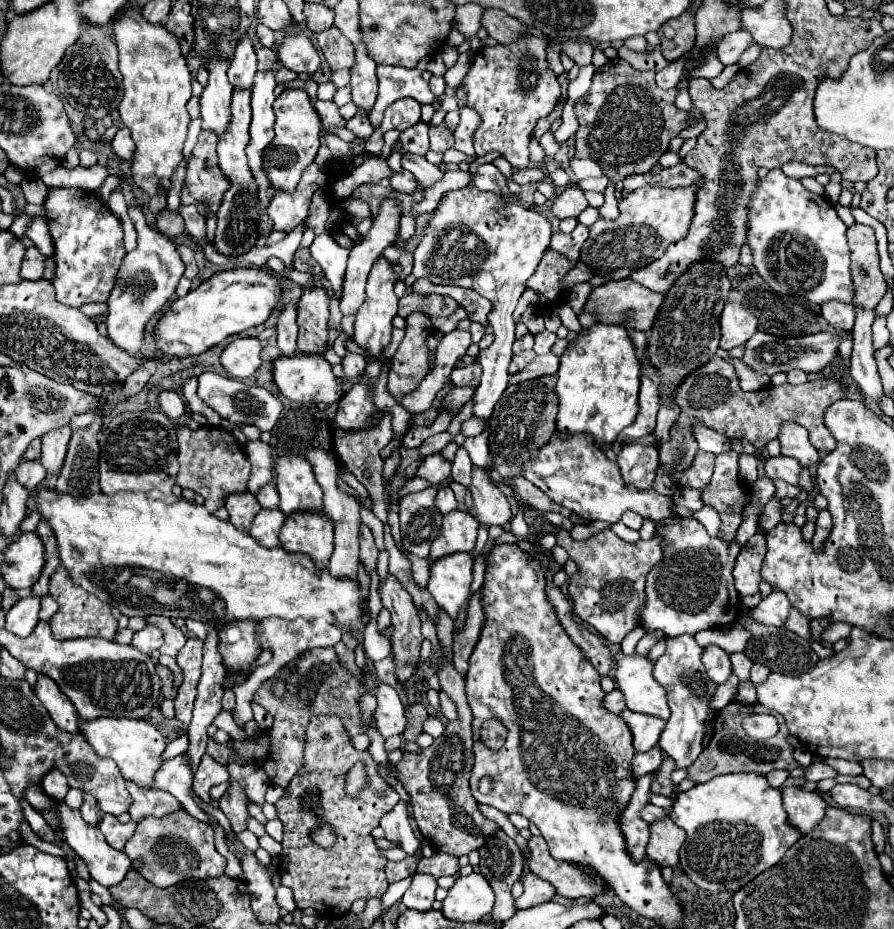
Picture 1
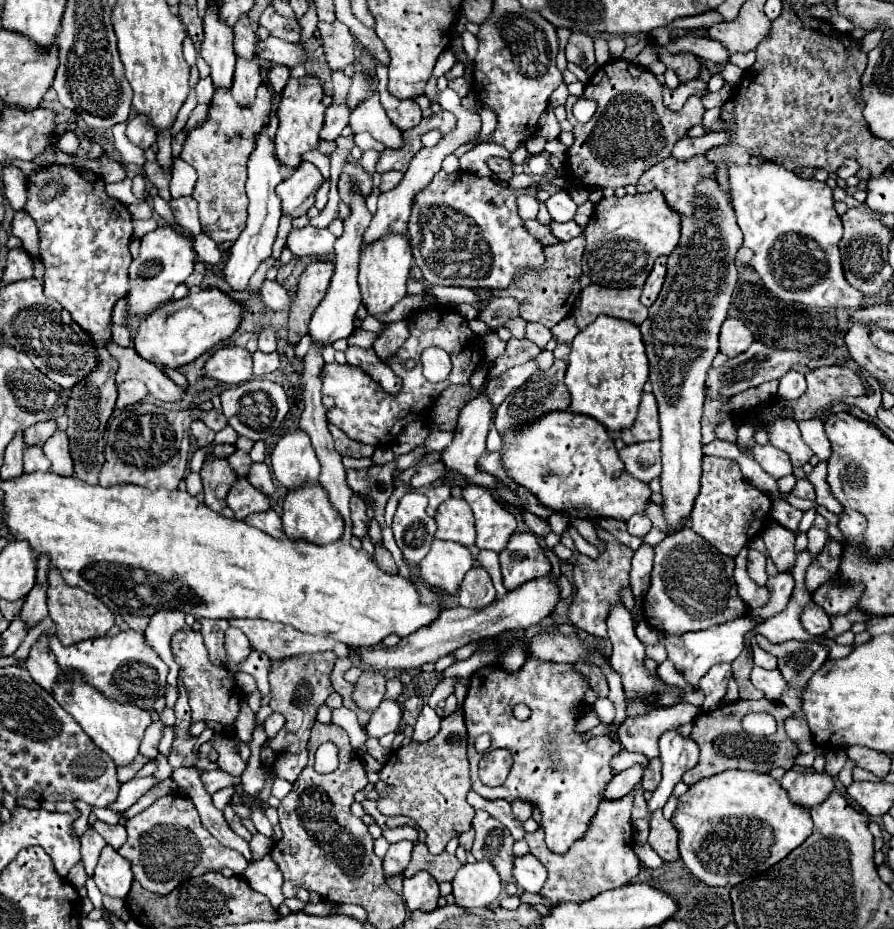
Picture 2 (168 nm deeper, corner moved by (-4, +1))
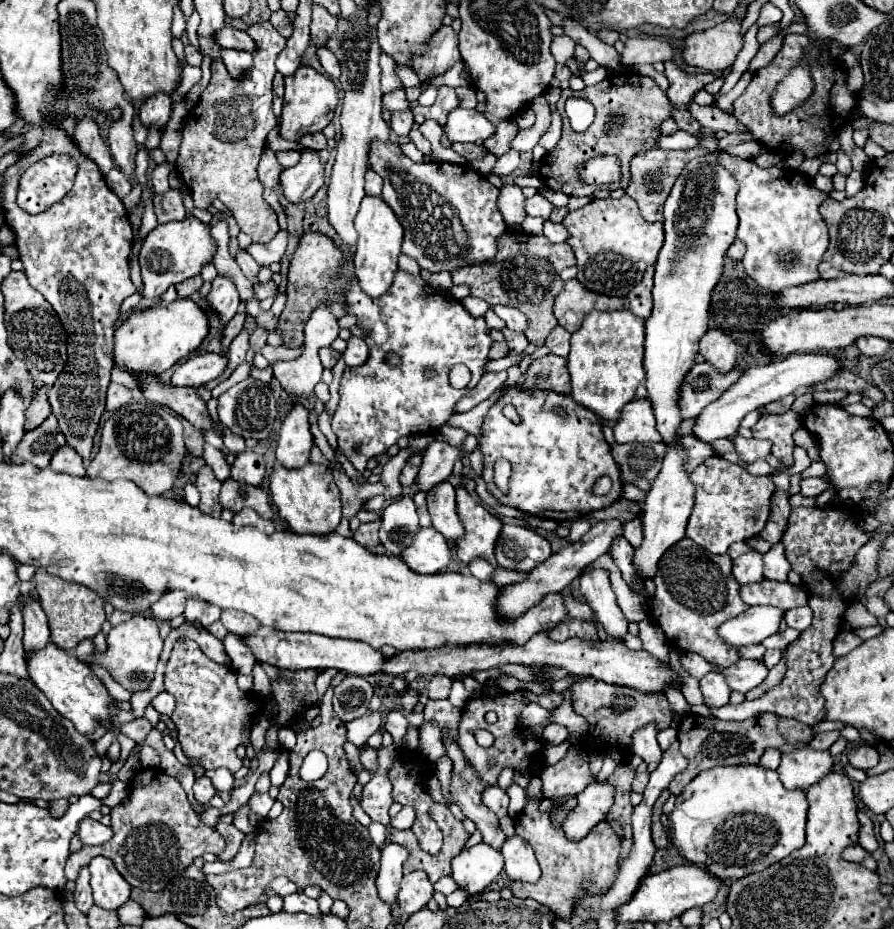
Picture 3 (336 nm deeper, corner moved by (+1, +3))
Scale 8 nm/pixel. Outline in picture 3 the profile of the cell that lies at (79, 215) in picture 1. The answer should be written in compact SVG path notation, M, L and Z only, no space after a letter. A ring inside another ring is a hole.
M61 128L45 132L41 142L25 152L3 174L3 212L5 222L15 234L15 246L23 262L23 272L29 284L39 290L45 300L57 312L67 332L67 364L49 390L49 404L59 420L59 428L67 438L67 444L89 462L93 436L99 426L99 418L105 412L105 392L111 378L111 340L115 332L115 320L119 308L127 296L135 292L129 278L129 256L133 246L133 228L129 214L109 186L105 178ZM51 152L69 152L79 160L79 172L73 190L57 204L39 214L27 214L15 202L17 184L21 174Z

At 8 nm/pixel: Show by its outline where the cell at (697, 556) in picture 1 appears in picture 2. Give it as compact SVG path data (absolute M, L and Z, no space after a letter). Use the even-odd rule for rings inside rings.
M690 526L666 534L656 546L652 580L644 598L646 622L654 630L666 634L684 634L744 616L748 606L744 606L744 600L736 592L732 572L734 558L714 552L712 546L702 546L702 536L698 536Z

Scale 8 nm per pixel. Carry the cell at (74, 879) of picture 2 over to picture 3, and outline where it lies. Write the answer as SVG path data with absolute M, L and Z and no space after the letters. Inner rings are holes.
M141 768L135 772L129 784L129 802L119 804L111 810L113 838L103 846L83 846L79 852L71 854L65 866L67 880L77 880L81 868L89 866L95 856L105 856L113 860L117 872L141 890L161 890L165 884L179 874L187 864L205 852L219 854L225 848L225 840L219 832L199 820L187 802L181 784L165 774L161 768Z

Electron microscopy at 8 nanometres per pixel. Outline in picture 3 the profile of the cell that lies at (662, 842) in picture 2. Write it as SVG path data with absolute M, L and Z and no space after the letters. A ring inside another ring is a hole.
M659 798L659 800L655 802L655 806L653 806L653 842L655 842L657 848L667 848L667 846L669 846L669 842L667 842L667 832L665 832L663 824L661 824L661 814L663 814L661 806L663 806L665 800L667 800L667 798Z

